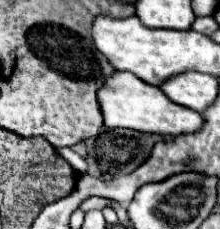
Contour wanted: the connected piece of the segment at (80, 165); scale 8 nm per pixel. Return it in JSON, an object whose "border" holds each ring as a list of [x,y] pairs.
{"border":[[[62,148],[62,150],[58,150],[78,172],[88,172],[88,164],[86,164],[86,160],[82,158],[82,156],[78,156],[74,150],[70,150],[70,148]]]}

